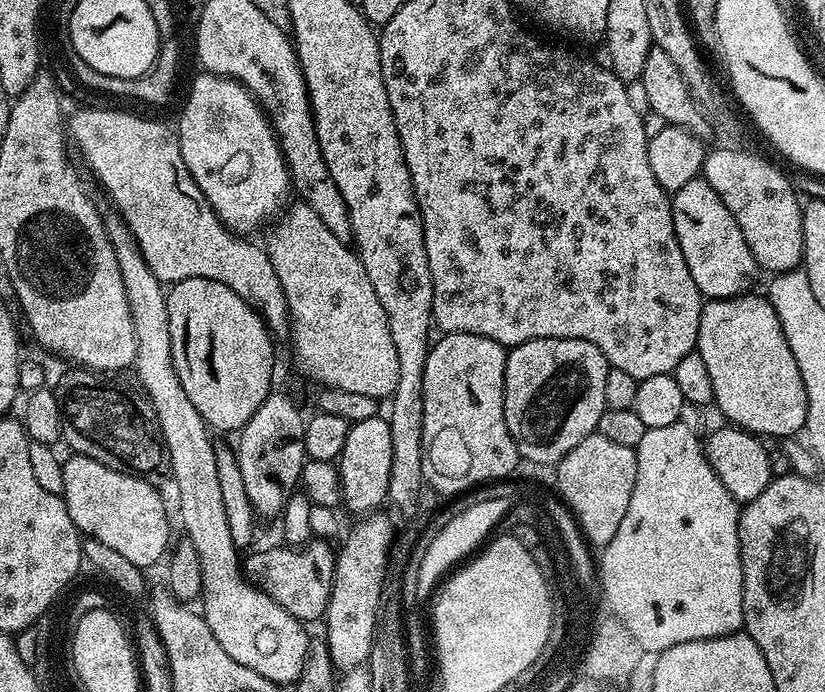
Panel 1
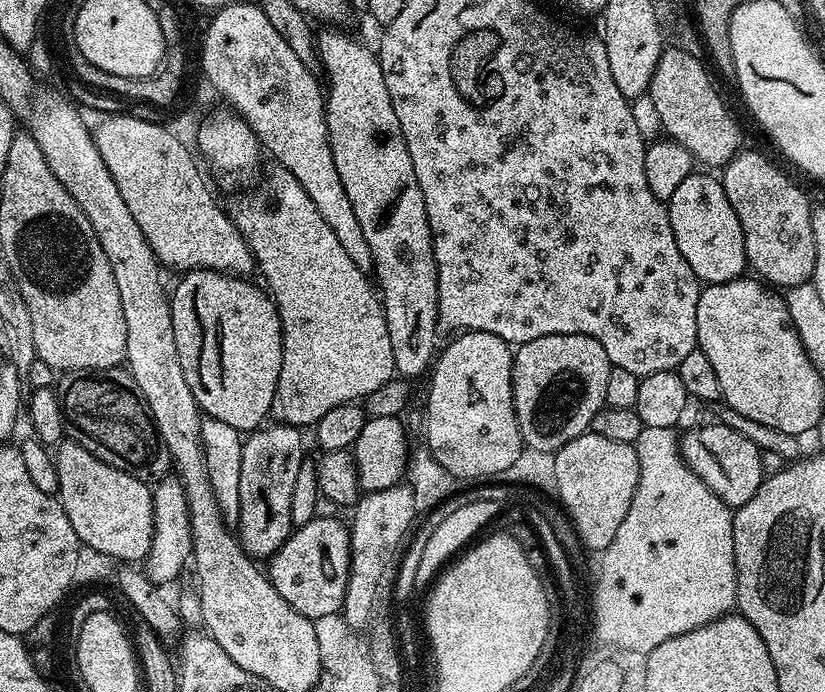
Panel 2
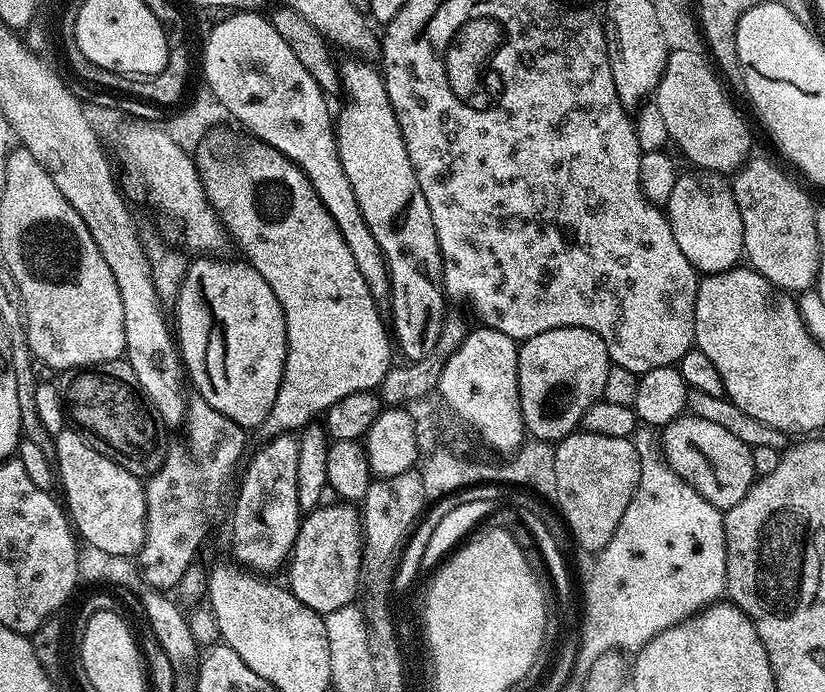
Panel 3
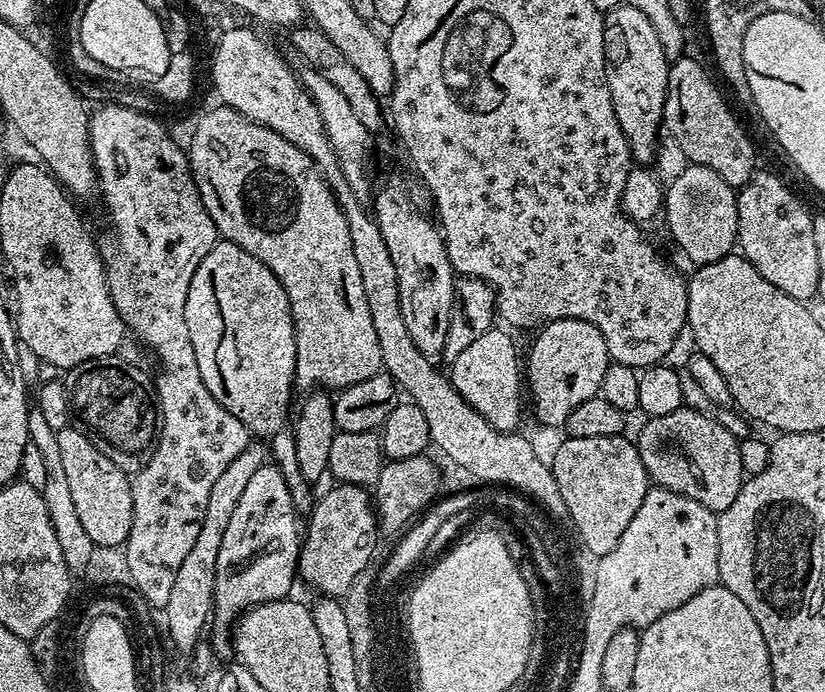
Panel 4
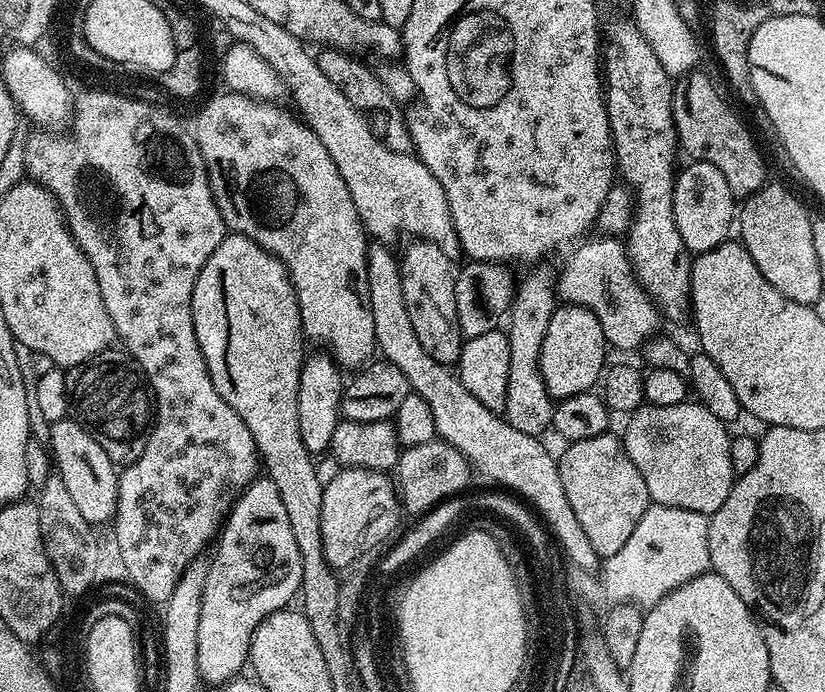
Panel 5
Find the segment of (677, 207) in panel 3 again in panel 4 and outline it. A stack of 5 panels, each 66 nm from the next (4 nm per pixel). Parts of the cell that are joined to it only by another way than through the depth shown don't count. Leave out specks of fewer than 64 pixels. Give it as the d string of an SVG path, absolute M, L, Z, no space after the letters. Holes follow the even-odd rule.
M688 164L684 166L684 169L677 174L672 180L672 185L667 185L666 191L664 193L664 203L662 205L662 216L663 219L668 219L668 232L670 235L676 239L676 244L693 260L693 265L699 266L702 264L709 264L710 262L718 262L718 258L729 255L737 247L738 241L736 235L738 234L738 206L736 205L736 194L737 189L729 186L724 179L718 174L714 174L714 170L710 170L706 166L701 164Z

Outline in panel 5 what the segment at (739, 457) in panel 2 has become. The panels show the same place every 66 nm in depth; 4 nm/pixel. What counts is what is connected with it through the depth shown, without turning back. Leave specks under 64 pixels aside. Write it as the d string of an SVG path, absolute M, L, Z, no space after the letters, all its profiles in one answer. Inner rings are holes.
M685 402L678 406L645 403L627 420L628 425L622 431L624 449L646 482L649 501L694 510L711 518L718 506L726 502L737 477L731 465L729 425L714 418L714 414L699 402Z

